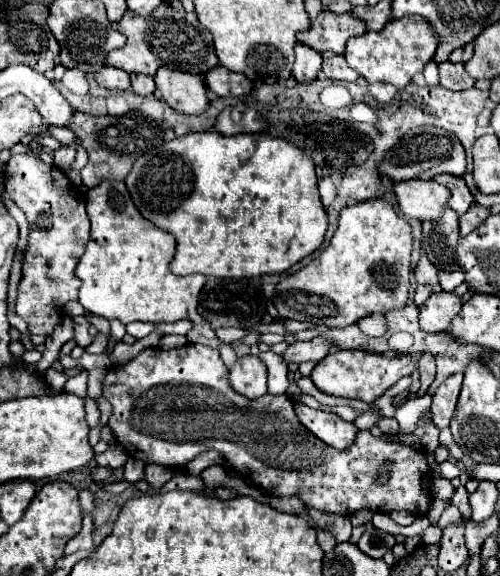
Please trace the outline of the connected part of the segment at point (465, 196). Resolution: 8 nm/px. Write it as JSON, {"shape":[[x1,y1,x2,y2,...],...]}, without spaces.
{"shape":[[440,174,440,176,436,176,434,180,440,182,440,184,444,184,444,186,452,192,452,198,450,198,448,206,450,206,458,216,462,216,464,212,468,212,468,208,476,202,476,198,470,194,470,190,468,190,468,186,466,186,466,182,464,182,462,178,458,178,458,176,448,176,448,174]]}

